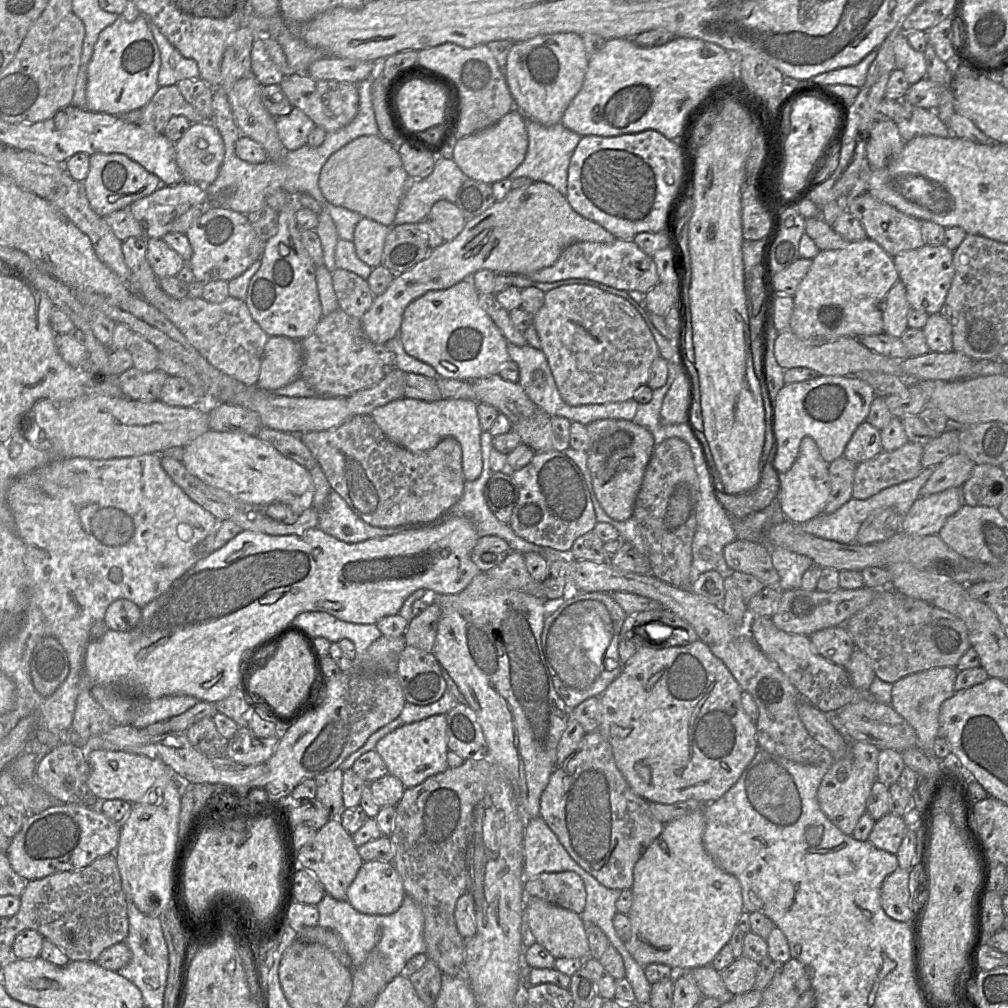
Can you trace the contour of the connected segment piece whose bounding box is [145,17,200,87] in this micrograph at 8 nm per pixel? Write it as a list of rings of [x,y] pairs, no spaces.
[[[147,17],[145,19],[160,52],[161,63],[157,78],[159,87],[175,85],[182,79],[200,79],[197,63],[183,57],[158,27]]]

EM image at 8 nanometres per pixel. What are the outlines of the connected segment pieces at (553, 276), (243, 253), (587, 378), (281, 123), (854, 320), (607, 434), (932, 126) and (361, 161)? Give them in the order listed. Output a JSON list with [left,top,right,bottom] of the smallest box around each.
[[522,239,659,293],[186,207,265,283],[532,284,659,406],[275,107,315,150],[789,238,898,345],[586,419,655,521],[896,107,954,142],[318,136,410,227]]

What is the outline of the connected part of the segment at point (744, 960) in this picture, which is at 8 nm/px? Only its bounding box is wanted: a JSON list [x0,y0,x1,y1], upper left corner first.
[720,956,759,995]

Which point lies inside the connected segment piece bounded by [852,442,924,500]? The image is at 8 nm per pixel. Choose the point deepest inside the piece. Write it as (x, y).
(888, 468)

